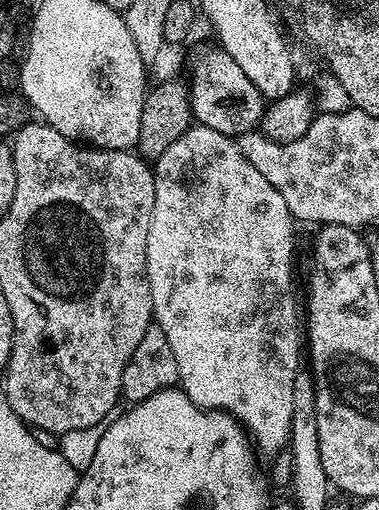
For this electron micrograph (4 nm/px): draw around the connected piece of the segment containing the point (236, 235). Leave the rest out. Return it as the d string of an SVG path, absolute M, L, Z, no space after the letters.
M190 126L167 150L153 168L155 182L155 210L151 214L151 230L147 234L147 278L153 299L156 327L167 334L171 351L175 353L175 366L179 366L179 387L193 404L218 412L228 412L249 433L256 451L277 452L290 443L292 430L292 402L297 372L303 368L303 316L297 313L297 296L293 293L293 226L295 219L289 212L283 195L263 178L262 174L243 156L238 141L232 136L219 134L204 126Z

